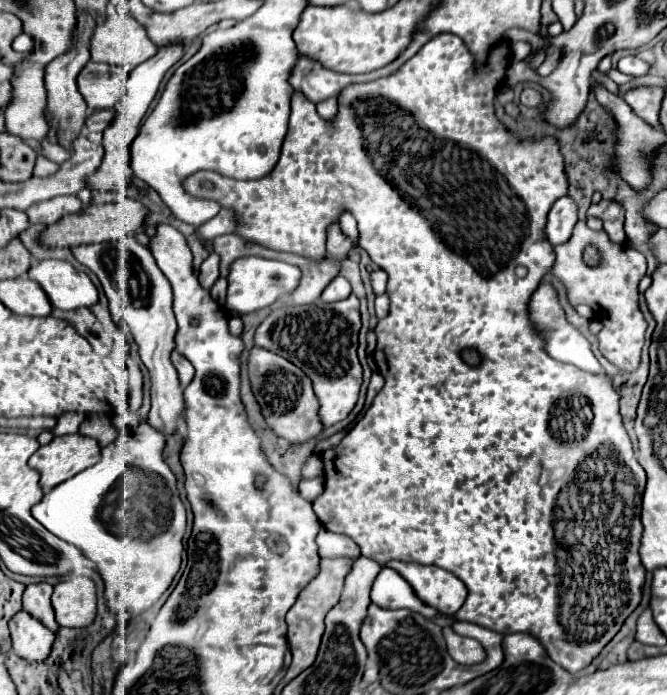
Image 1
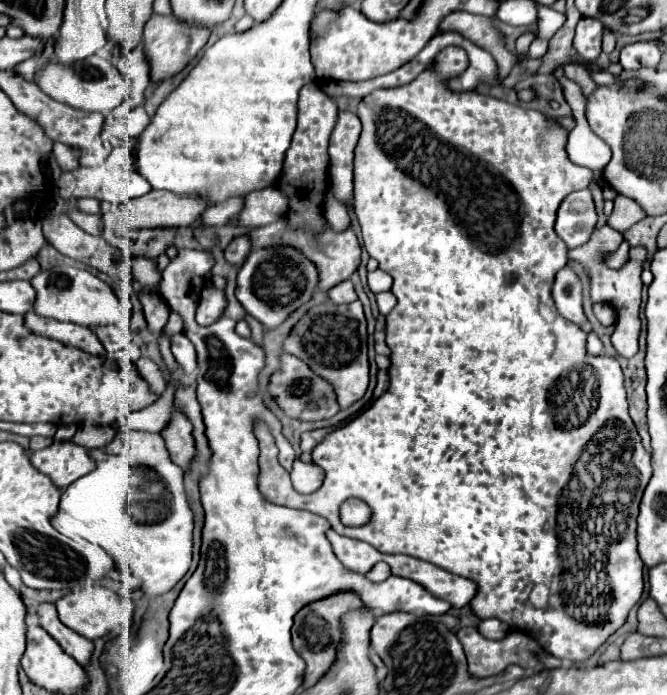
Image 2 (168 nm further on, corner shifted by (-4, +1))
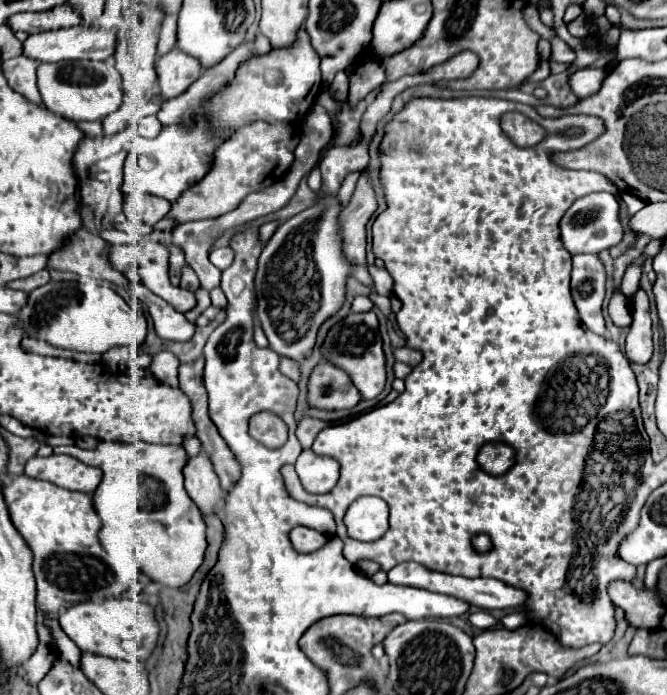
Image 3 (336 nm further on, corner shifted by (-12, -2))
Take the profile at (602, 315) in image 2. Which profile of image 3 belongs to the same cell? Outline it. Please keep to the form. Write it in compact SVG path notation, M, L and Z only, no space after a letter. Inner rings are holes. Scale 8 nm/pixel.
M614 294L610 304L608 304L608 314L612 318L612 322L620 328L626 328L630 326L630 304L628 304L628 298L624 294Z

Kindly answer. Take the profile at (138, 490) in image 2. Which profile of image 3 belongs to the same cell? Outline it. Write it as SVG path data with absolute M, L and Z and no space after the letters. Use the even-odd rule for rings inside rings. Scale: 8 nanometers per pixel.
M100 442L94 450L82 450L78 446L54 446L56 454L70 454L84 464L100 464L104 472L100 486L92 492L92 506L102 522L100 538L108 538L112 544L122 544L132 550L138 568L154 582L168 588L184 586L200 568L206 550L206 524L196 504L184 488L182 468L186 464L186 450L174 444L150 444L150 442Z

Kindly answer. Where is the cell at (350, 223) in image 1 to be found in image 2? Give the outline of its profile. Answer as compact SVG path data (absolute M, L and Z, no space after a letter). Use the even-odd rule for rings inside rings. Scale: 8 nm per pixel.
M348 111L338 113L338 123L330 137L330 187L342 203L352 201L352 159L360 139L360 119Z

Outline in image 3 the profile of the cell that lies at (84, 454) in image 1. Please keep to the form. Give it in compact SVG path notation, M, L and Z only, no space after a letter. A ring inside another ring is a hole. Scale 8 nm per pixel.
M52 454L48 458L34 456L28 460L24 474L38 480L48 480L66 490L78 490L86 494L94 492L94 488L102 480L100 468L86 466L78 458L64 456L64 454Z

